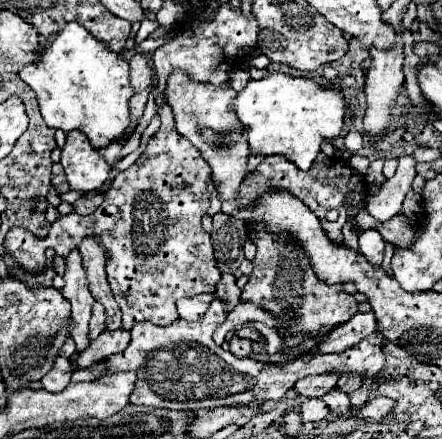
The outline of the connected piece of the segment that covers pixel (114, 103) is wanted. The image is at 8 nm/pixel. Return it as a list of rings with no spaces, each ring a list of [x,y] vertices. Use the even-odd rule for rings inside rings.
[[[74,21],[66,23],[52,35],[52,41],[36,49],[34,63],[22,67],[20,77],[36,93],[42,119],[48,127],[66,133],[78,129],[90,139],[94,149],[118,139],[130,123],[128,99],[132,89],[128,85],[128,63]]]

